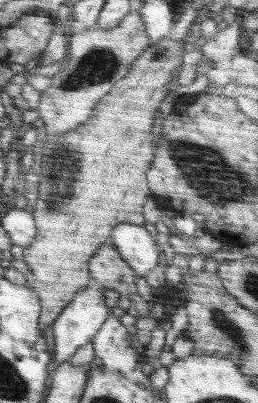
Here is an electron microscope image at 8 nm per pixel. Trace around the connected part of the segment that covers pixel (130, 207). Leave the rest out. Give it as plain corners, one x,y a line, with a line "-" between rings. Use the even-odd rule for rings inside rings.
171,36
151,44
132,64
131,70
124,79
112,87
104,98
94,107
92,116
77,127
77,132
66,132
67,136
53,136
46,142
42,150
43,172
45,182
37,184
39,198
32,213
37,216
37,236
31,248
25,247
23,259
28,266
35,283
34,290
41,297
41,334
59,318
64,308
83,291
91,278
91,256
96,255
105,245
115,224
128,223
144,227
143,200
149,196
149,186
145,180
145,172
153,162
153,140
149,136
149,128
153,128
155,114
162,106
165,96
165,86
171,80
177,79
177,66
182,64
181,58
186,53
183,39

